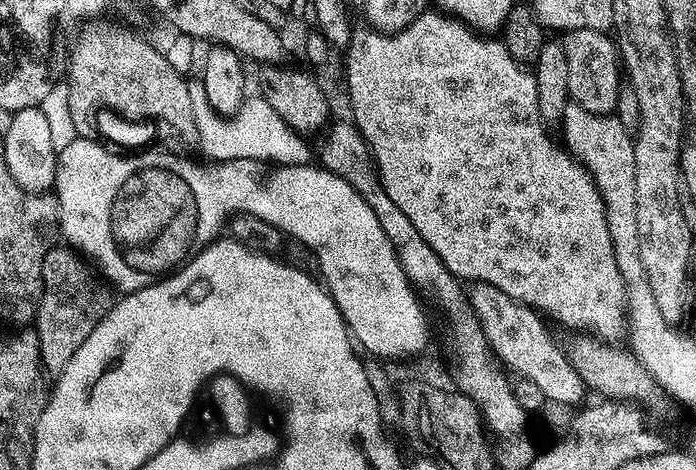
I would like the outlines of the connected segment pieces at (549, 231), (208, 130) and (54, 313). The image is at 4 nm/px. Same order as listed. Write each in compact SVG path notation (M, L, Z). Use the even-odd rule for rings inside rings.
M427 10L421 13L418 18L415 18L405 29L396 33L386 34L376 31L372 26L363 27L364 28L357 27L355 31L353 31L352 40L346 49L346 63L342 68L342 76L348 79L348 104L352 107L350 120L351 123L356 125L357 130L362 134L362 138L368 143L368 149L372 152L372 161L376 163L376 173L380 176L380 181L386 190L386 194L390 194L390 199L394 201L394 206L398 206L398 210L402 210L402 214L406 214L406 218L410 218L411 224L414 225L414 230L418 230L418 234L422 234L422 239L425 240L426 246L430 246L430 250L434 250L434 254L438 254L438 258L442 258L446 270L450 270L450 274L454 274L457 280L461 282L489 284L494 290L502 290L502 294L514 298L519 304L524 304L528 308L536 309L541 317L547 318L549 321L557 320L564 328L573 328L576 332L589 332L589 334L592 335L589 337L599 338L601 341L620 339L623 341L626 336L626 325L628 323L626 286L622 282L622 270L618 270L618 258L614 258L614 242L610 240L610 226L606 224L604 203L598 194L598 186L594 182L594 178L584 169L583 164L572 155L563 143L557 142L557 144L555 144L555 142L548 137L548 132L544 129L547 128L546 122L541 118L540 111L538 110L538 86L536 85L535 71L512 57L510 50L506 50L503 39L493 38L488 34L477 34L473 29L469 28L463 20L457 20L455 16L450 16L443 10Z
M203 79L188 80L190 99L193 102L194 119L200 135L199 151L208 155L212 162L237 160L238 158L254 158L266 160L269 164L307 164L313 159L313 149L303 141L299 133L282 118L278 118L274 106L266 102L259 94L249 95L235 116L223 118L217 115L206 98Z
M68 246L50 248L42 261L44 293L36 311L34 331L45 373L58 374L74 358L78 346L90 338L90 330L106 318L114 303L109 285L90 267L89 261ZM92 272L93 273L92 273ZM109 292L109 293L108 293Z

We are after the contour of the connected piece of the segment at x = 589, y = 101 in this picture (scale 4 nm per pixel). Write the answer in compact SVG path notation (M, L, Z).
M579 28L567 33L562 40L566 50L566 63L570 66L569 97L590 114L611 116L615 113L622 86L622 61L615 39L608 32Z

